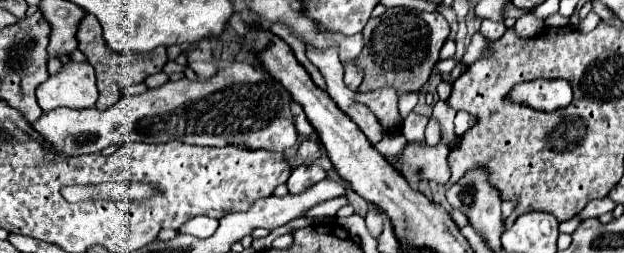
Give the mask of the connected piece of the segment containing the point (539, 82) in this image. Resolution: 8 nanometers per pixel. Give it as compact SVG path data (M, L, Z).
M535 79L515 85L507 99L537 111L555 111L571 101L571 85L565 79Z

